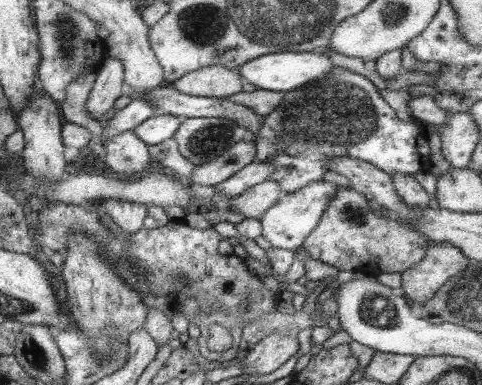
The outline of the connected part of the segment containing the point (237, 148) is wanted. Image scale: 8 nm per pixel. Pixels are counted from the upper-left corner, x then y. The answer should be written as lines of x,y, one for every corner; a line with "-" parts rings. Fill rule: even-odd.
251,138
239,141
222,155
205,164
195,165
189,183
217,186
257,158
256,143

